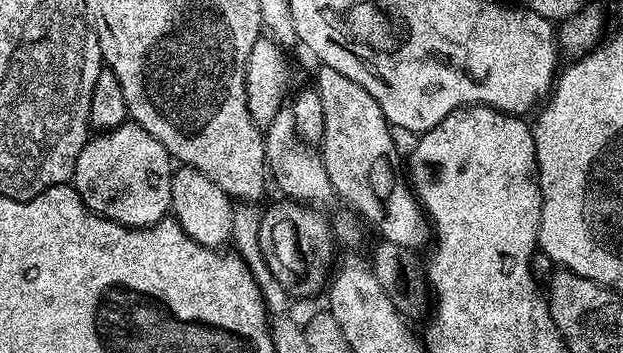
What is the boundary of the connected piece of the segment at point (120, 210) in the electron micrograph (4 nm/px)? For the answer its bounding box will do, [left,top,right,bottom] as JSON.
[73,122,173,226]

